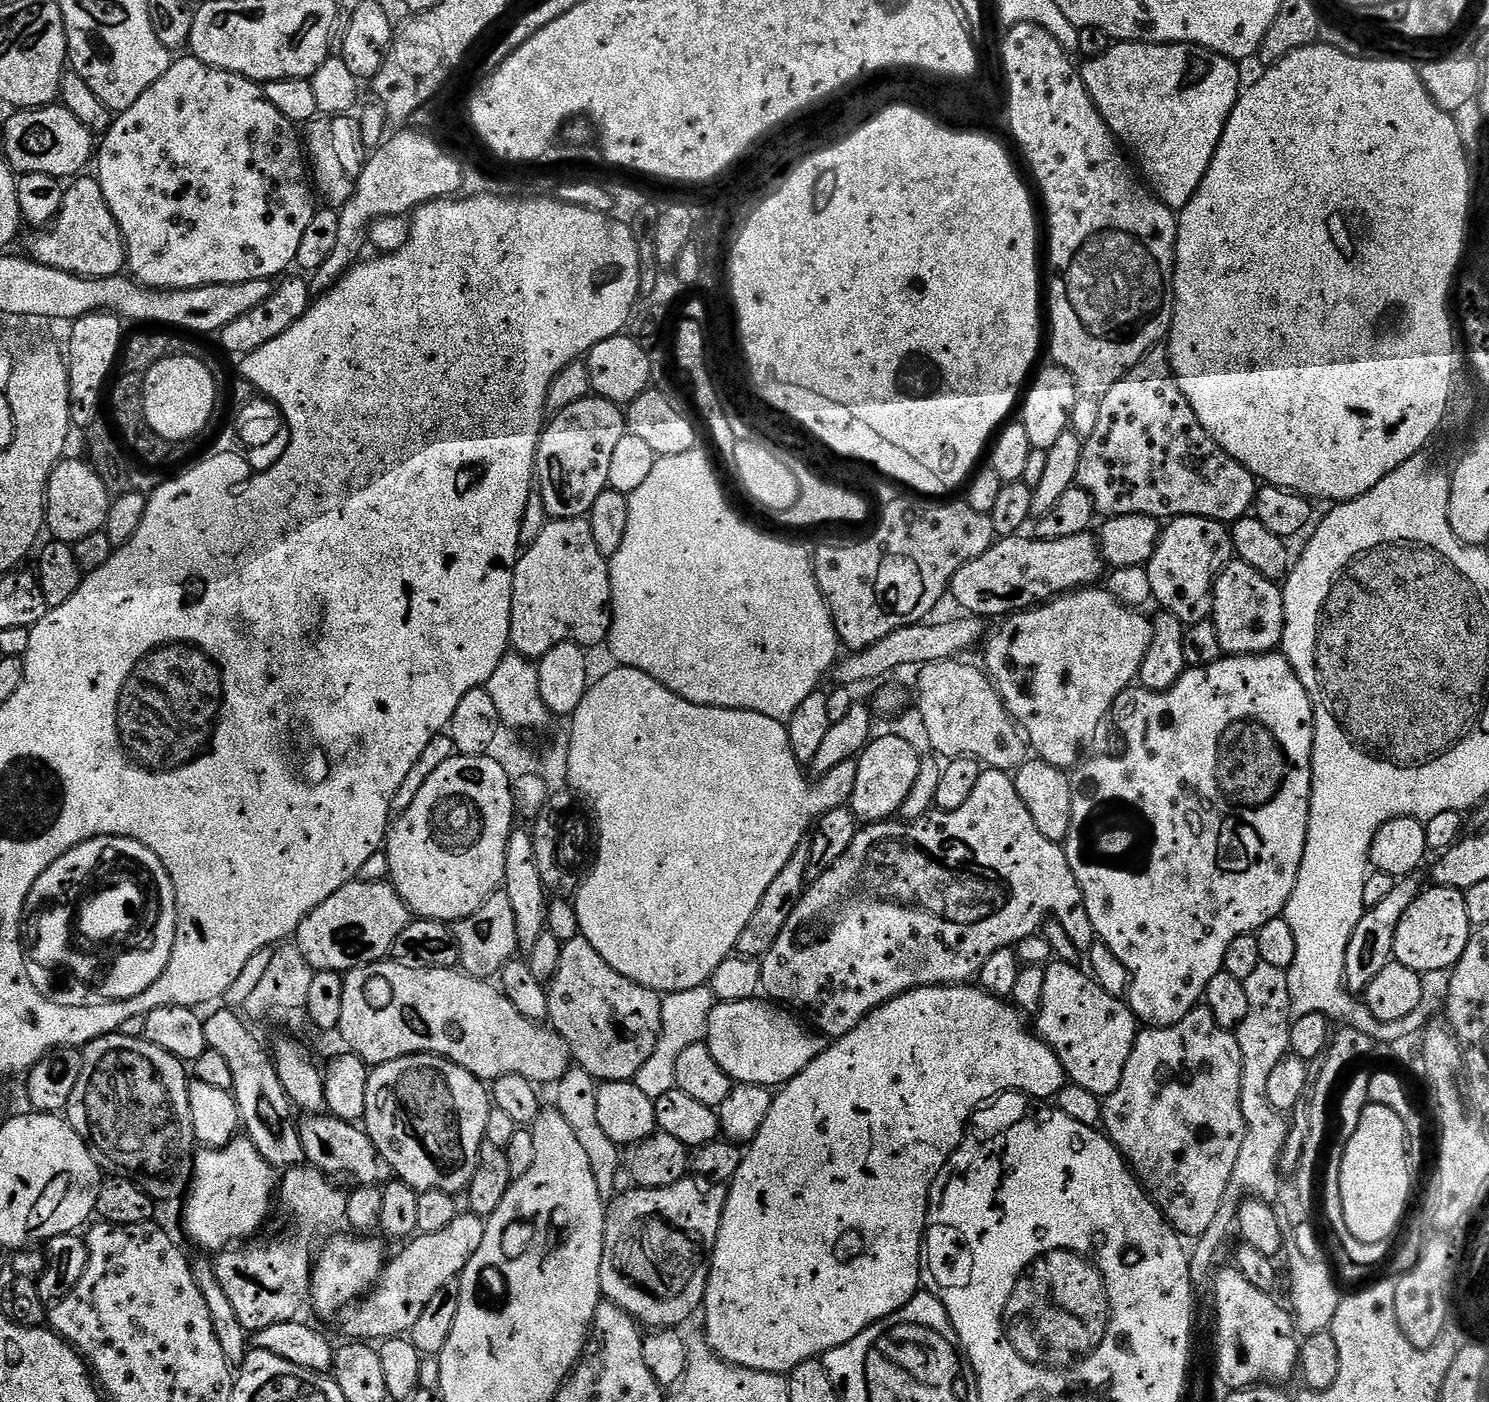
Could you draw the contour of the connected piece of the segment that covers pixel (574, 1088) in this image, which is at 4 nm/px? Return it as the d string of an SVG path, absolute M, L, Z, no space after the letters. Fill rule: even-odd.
M579 1066L569 1067L556 1085L556 1100L554 1100L559 1112L570 1125L570 1130L576 1135L581 1143L582 1150L586 1151L586 1158L590 1161L591 1170L594 1173L594 1182L597 1183L598 1194L605 1202L615 1197L615 1175L622 1167L622 1152L619 1145L603 1133L602 1126L597 1118L597 1083L584 1068ZM621 1152L621 1156L620 1156Z

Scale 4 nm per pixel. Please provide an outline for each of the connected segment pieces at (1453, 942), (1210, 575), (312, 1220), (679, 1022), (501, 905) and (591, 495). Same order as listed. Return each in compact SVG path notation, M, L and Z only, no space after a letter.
M1428 886L1417 896L1410 910L1402 914L1402 922L1398 922L1398 930L1394 934L1392 955L1395 963L1410 966L1410 970L1421 974L1447 973L1462 958L1473 931L1470 918L1466 914L1463 891L1459 888Z
M1175 516L1163 525L1160 541L1146 565L1150 574L1152 599L1187 626L1209 619L1212 614L1212 587L1218 574L1234 558L1229 525L1201 516Z
M311 1166L289 1167L287 1169L287 1171L285 1171L283 1173L282 1183L279 1185L279 1188L278 1188L278 1204L279 1204L279 1207L281 1204L281 1206L284 1207L285 1210L288 1211L290 1215L292 1215L292 1220L294 1223L296 1223L296 1229L294 1229L293 1232L286 1233L285 1236L276 1236L273 1238L273 1240L260 1240L261 1238L256 1238L256 1239L253 1239L251 1242L241 1243L239 1246L233 1246L225 1251L219 1253L219 1255L217 1255L215 1257L214 1267L216 1269L216 1277L218 1278L218 1282L222 1282L222 1290L226 1290L226 1298L230 1298L230 1306L234 1306L234 1314L238 1314L238 1322L242 1322L242 1326L244 1327L244 1329L246 1329L246 1331L248 1331L250 1334L254 1334L258 1330L266 1330L266 1326L274 1326L275 1324L281 1324L282 1322L286 1322L287 1320L295 1320L295 1319L297 1319L297 1317L299 1317L301 1315L299 1313L300 1307L302 1307L303 1304L306 1304L306 1301L309 1299L310 1287L312 1284L312 1265L314 1263L314 1248L313 1248L313 1252L312 1252L312 1239L315 1238L316 1232L328 1232L329 1231L328 1233L331 1233L333 1230L336 1230L336 1229L331 1230L331 1228L336 1228L339 1226L339 1224L343 1225L345 1223L344 1215L346 1214L346 1202L347 1201L348 1201L348 1192L345 1191L345 1189L343 1187L337 1186L335 1183L333 1183L333 1181L331 1179L329 1179L329 1177L325 1176L324 1173L321 1172L319 1168L314 1168Z
M708 986L694 990L669 992L661 999L662 1030L658 1038L658 1046L654 1050L654 1054L650 1054L650 1058L646 1058L642 1070L638 1070L638 1074L634 1078L634 1083L638 1086L638 1090L642 1090L642 1094L646 1094L655 1101L676 1086L674 1066L678 1064L678 1057L690 1046L705 1043L708 1035L708 1019L717 1003L711 987Z
M501 890L495 892L474 914L457 920L451 925L452 937L460 951L459 967L468 976L479 980L491 981L499 977L500 971L517 955L520 943L518 932L514 930L514 910L510 907L510 898Z
M589 394L586 399L574 402L574 406L566 406L545 423L536 451L534 480L538 485L542 506L551 519L578 520L587 517L595 500L598 499L598 494L602 494L609 487L610 461L614 455L614 446L618 446L618 442L625 434L626 416L621 405L612 404L595 394Z

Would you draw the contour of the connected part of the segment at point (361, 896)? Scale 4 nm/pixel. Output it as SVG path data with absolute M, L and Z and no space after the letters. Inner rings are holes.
M359 878L352 883L342 886L322 906L318 906L307 918L305 918L296 931L294 945L301 952L303 958L312 968L313 972L339 972L347 974L355 968L361 968L367 964L379 964L391 953L394 946L394 938L406 930L410 923L408 907L402 902L402 898L393 890L388 882L366 882Z

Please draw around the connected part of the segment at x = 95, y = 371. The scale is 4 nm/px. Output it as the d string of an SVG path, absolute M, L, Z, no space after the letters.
M91 312L89 316L71 321L69 328L72 329L68 332L66 359L70 386L70 418L77 429L87 430L95 420L101 419L100 399L103 396L105 399L108 375L115 364L117 367L118 357L122 352L122 341L126 336L126 332L120 327L122 327L120 317L111 312Z

